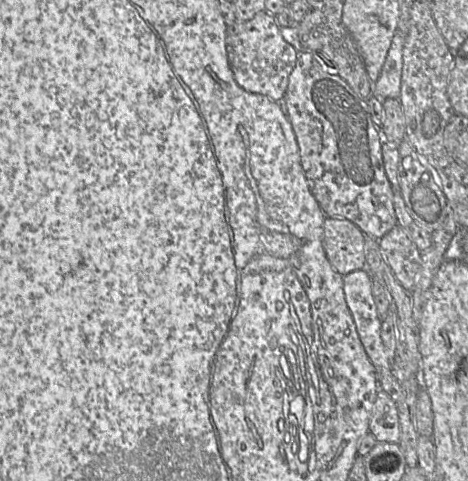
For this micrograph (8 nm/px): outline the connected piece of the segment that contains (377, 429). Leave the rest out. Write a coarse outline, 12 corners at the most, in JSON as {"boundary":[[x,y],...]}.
{"boundary":[[377,392],[369,431],[379,443],[399,444],[397,405]]}

